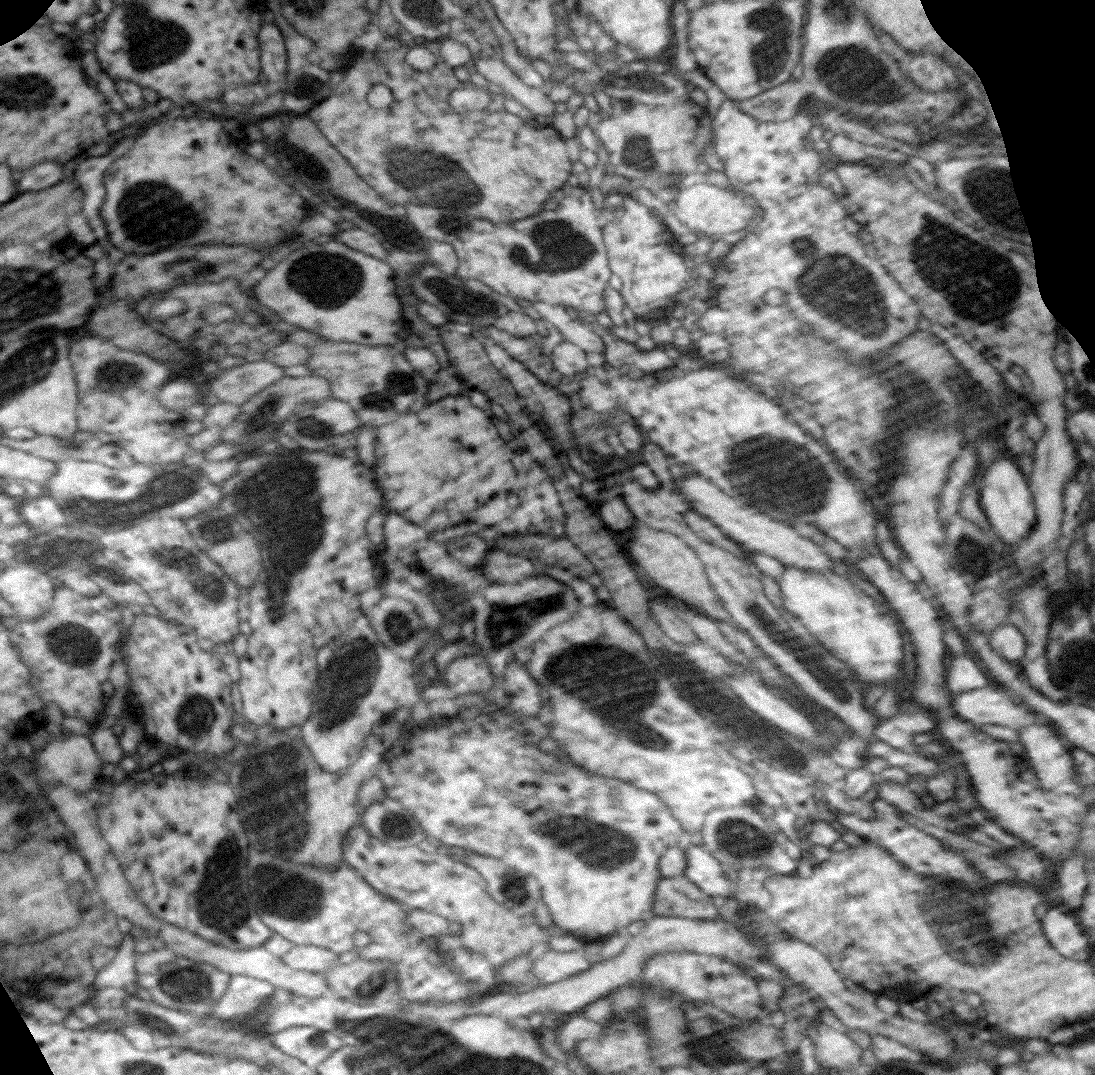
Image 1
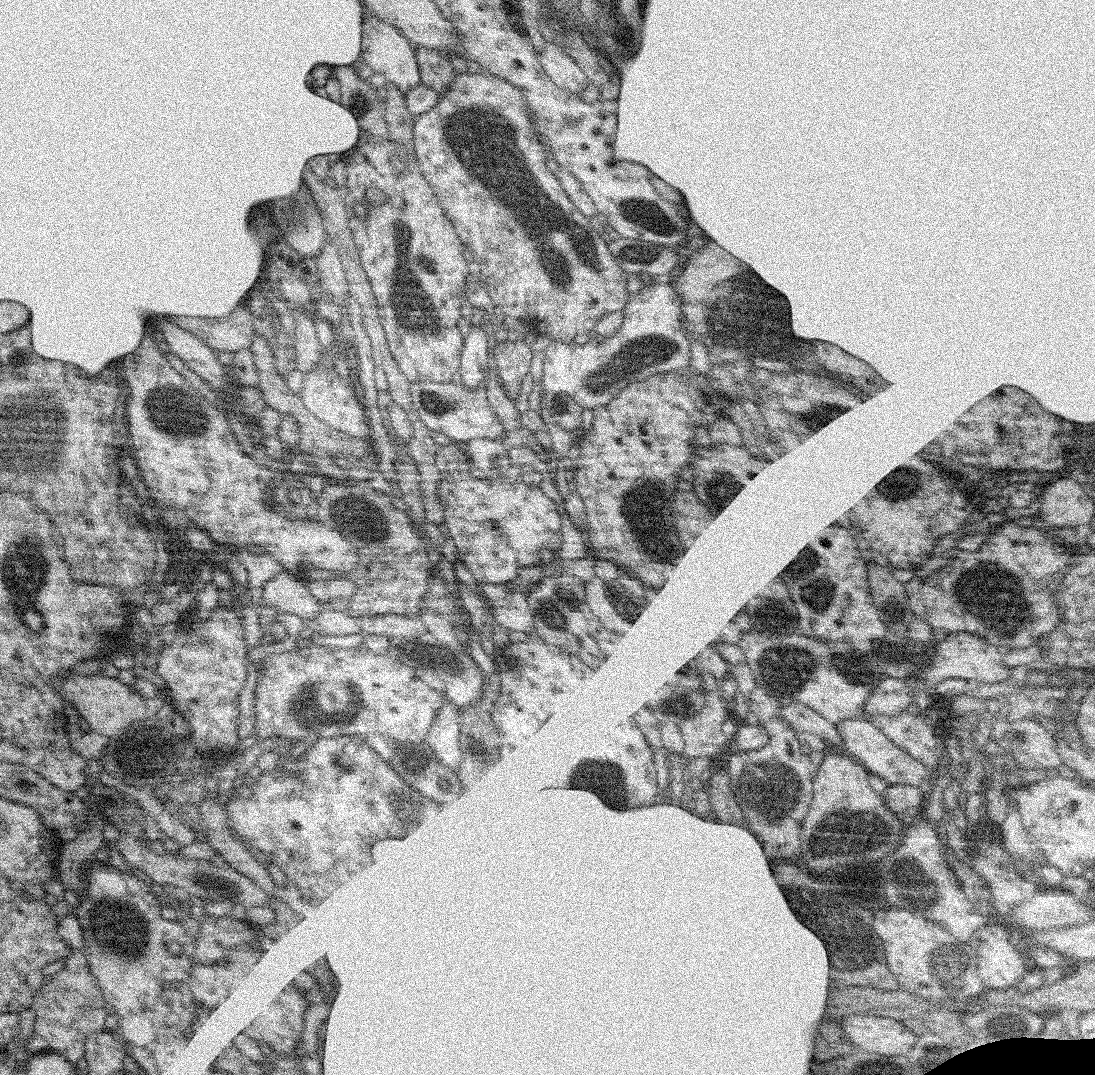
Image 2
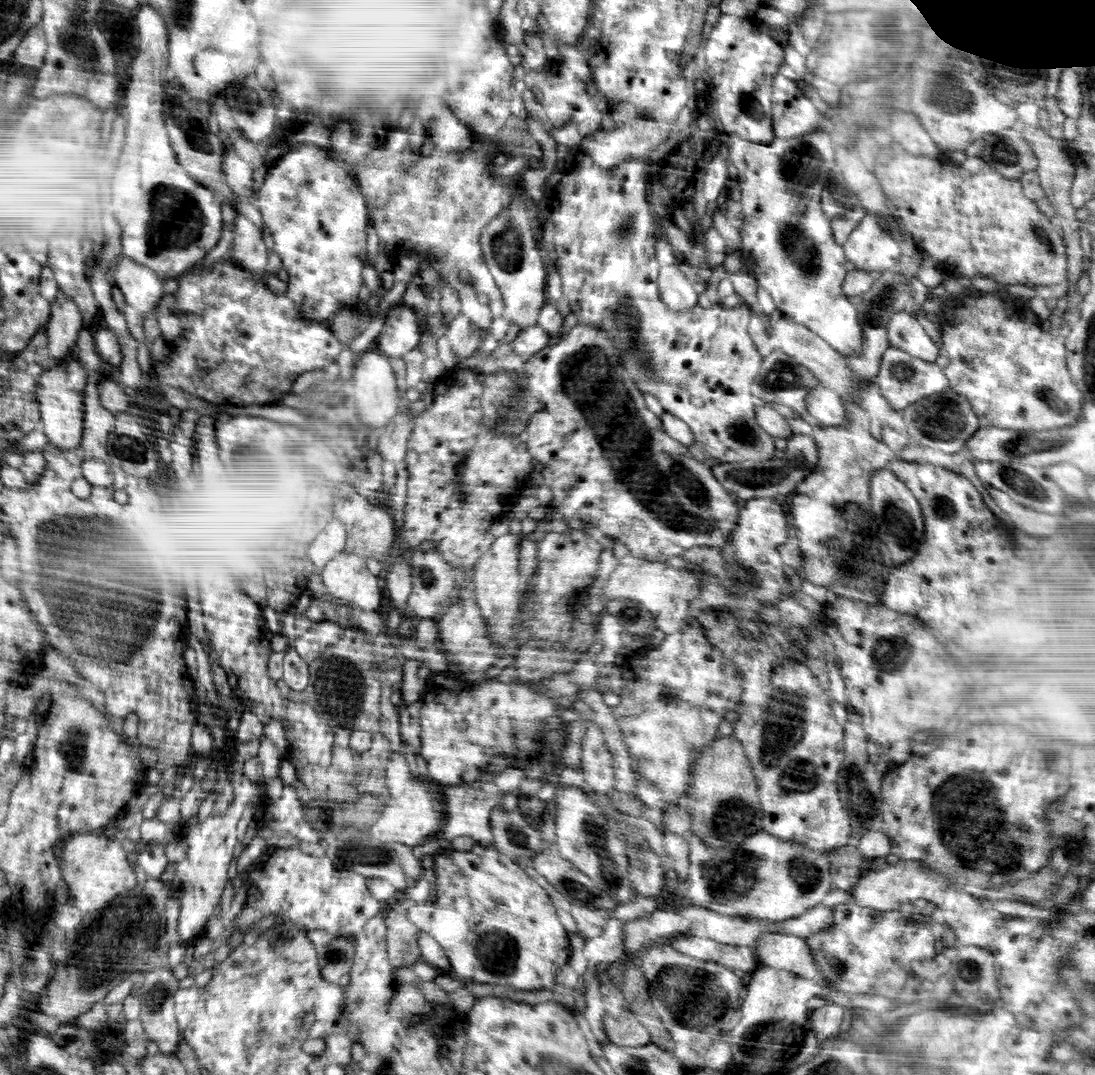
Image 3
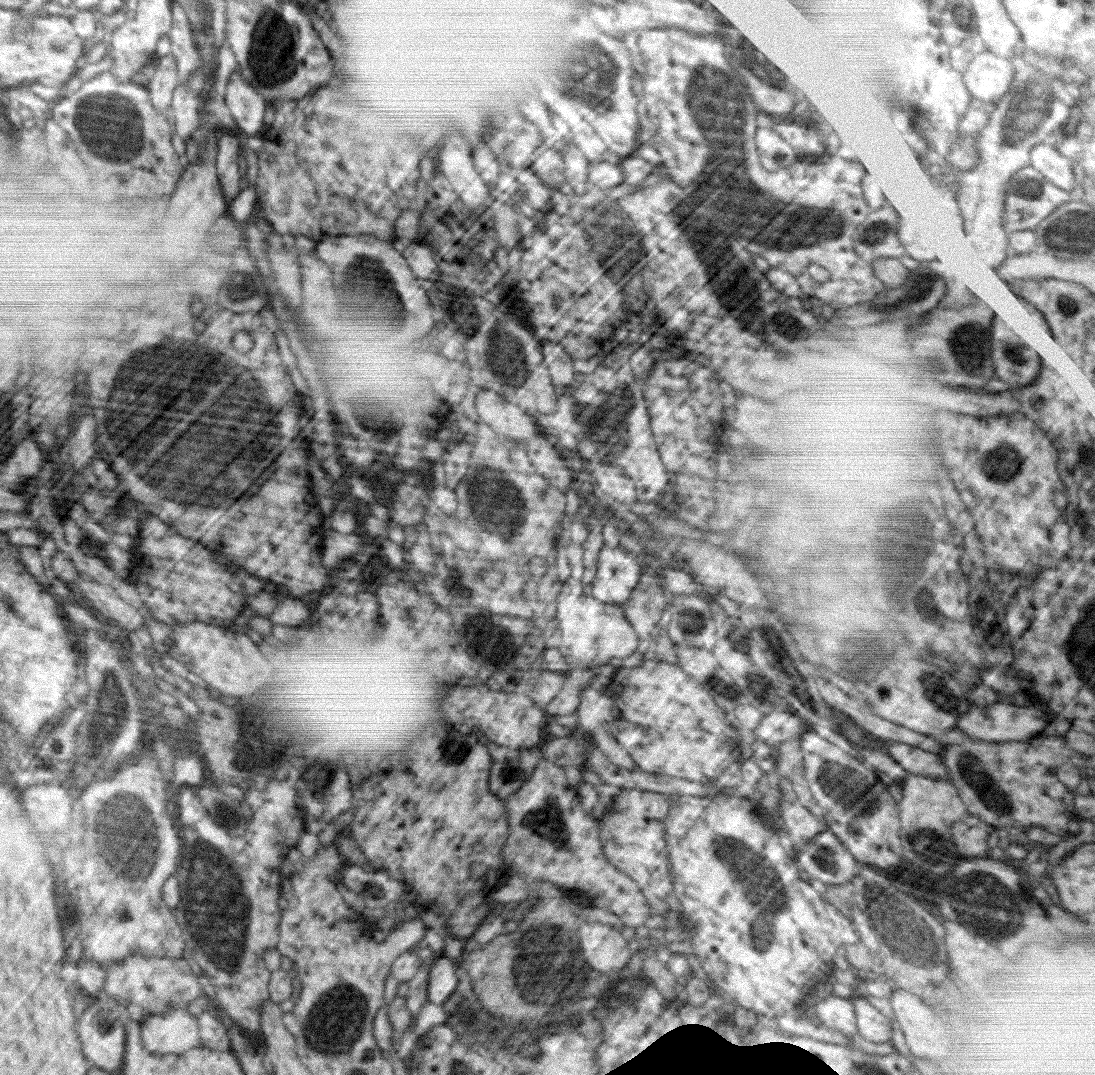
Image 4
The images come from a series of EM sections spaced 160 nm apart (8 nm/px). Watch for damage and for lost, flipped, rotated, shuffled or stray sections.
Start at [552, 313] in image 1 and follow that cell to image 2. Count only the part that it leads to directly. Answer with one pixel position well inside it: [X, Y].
[288, 593]

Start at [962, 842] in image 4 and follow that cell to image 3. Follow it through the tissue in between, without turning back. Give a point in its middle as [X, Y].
[827, 1020]

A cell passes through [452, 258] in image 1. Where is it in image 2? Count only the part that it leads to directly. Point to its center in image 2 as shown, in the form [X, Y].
[444, 741]

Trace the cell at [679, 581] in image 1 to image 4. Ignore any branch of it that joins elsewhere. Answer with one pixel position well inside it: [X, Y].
[507, 420]

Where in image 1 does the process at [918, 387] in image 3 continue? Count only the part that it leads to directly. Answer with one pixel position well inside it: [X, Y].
[309, 1045]

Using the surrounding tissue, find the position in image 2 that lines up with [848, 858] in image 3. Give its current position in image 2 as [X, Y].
[887, 647]

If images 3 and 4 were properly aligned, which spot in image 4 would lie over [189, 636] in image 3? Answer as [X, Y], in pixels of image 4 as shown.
[302, 466]

